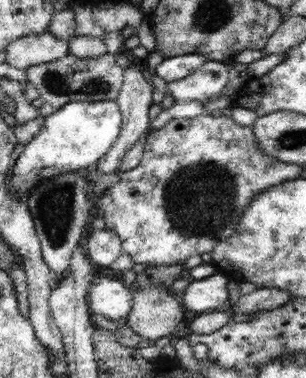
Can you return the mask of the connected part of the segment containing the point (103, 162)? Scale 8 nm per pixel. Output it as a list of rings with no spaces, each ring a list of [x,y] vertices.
[[[132,64],[127,70],[124,70],[123,87],[119,92],[118,98],[115,100],[121,109],[122,128],[119,137],[117,137],[117,140],[110,150],[107,151],[93,166],[94,169],[99,170],[101,174],[115,173],[127,150],[129,150],[129,148],[137,142],[137,139],[147,131],[147,128],[149,128],[149,122],[151,122],[151,118],[149,117],[149,106],[153,104],[153,90],[153,84],[150,82],[149,77],[144,70],[139,70],[139,68],[135,68]]]

